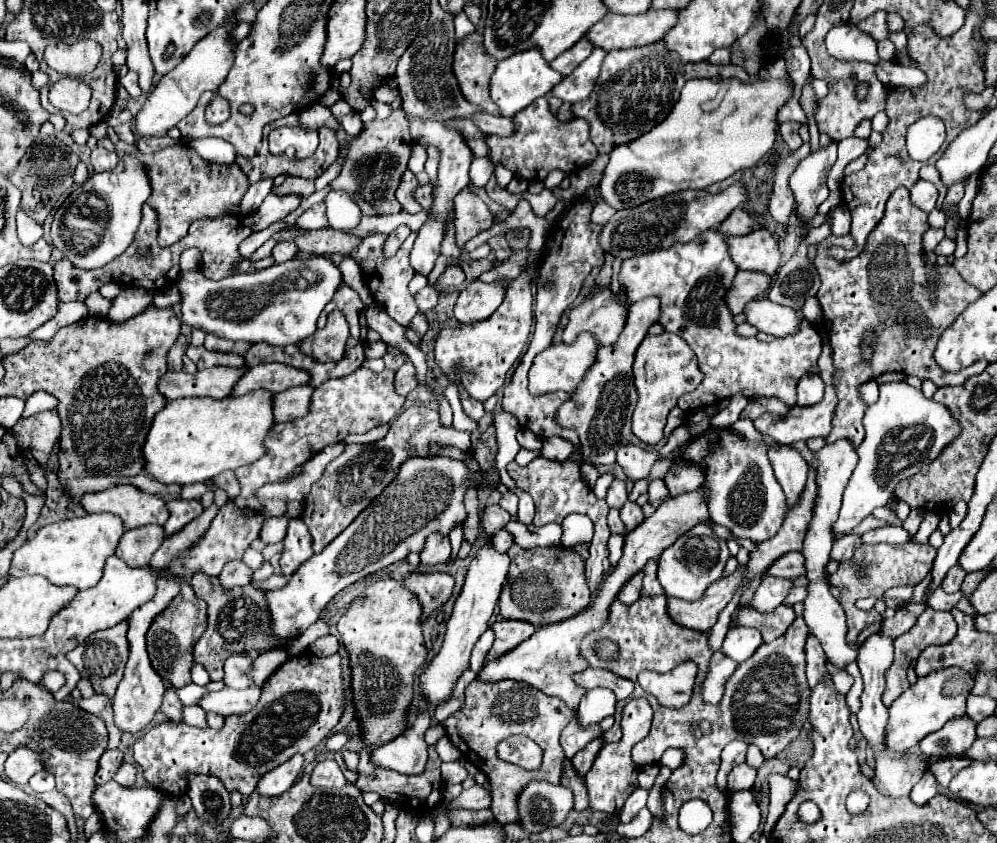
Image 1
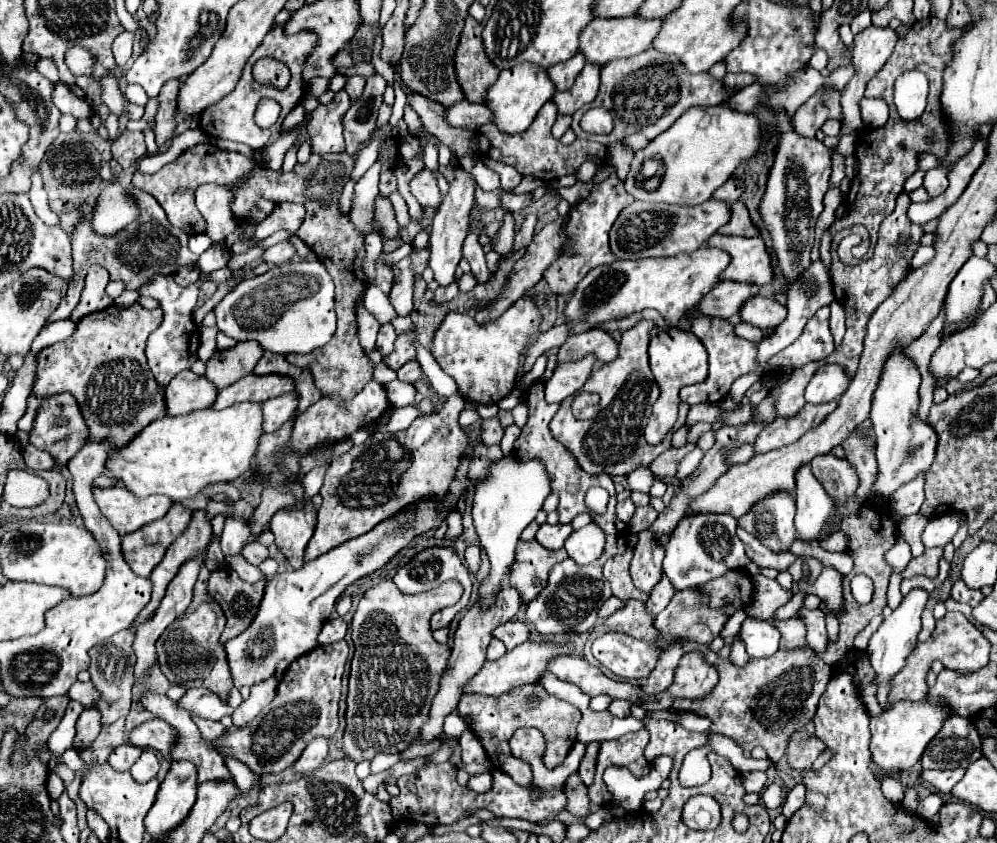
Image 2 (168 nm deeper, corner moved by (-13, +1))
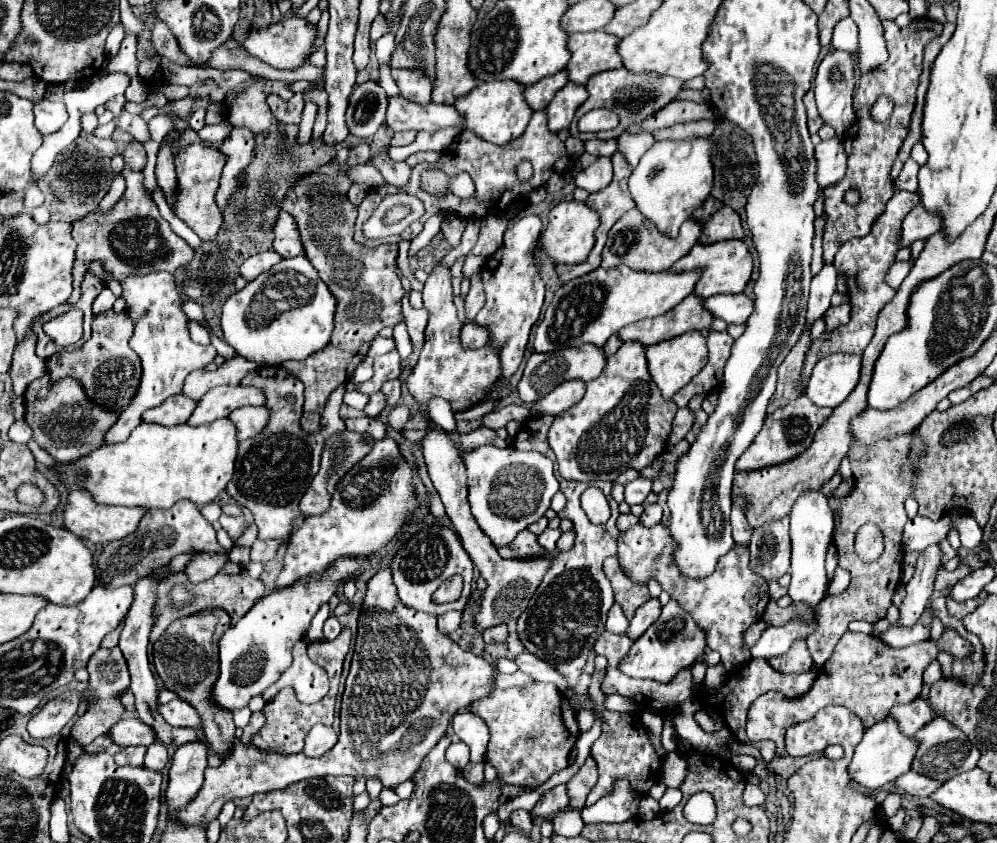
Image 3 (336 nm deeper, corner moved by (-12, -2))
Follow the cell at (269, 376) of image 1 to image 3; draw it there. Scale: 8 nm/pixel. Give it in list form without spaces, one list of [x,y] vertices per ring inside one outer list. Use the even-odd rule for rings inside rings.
[[[217,386],[199,400],[193,416],[187,420],[191,426],[213,422],[221,416],[229,416],[241,406],[261,406],[265,404],[265,392],[255,386]]]

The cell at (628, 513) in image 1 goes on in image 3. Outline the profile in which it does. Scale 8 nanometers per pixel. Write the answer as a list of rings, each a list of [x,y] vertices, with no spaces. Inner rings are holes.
[[[651,504],[651,506],[647,506],[645,508],[645,512],[641,514],[641,518],[639,518],[639,522],[643,524],[643,526],[655,526],[655,524],[659,524],[661,522],[661,518],[663,518],[663,510],[661,510],[661,506],[659,504]]]

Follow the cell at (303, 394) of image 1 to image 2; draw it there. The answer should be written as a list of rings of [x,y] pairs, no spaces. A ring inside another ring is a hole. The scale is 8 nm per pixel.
[[[286,393],[286,395],[274,397],[270,401],[264,401],[262,403],[262,413],[264,413],[262,431],[272,433],[280,425],[284,425],[292,417],[292,413],[296,411],[296,405],[298,405],[296,393]]]

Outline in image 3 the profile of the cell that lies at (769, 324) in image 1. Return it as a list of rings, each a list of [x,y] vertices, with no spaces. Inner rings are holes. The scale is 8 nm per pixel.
[[[717,294],[705,298],[705,306],[715,318],[727,324],[745,324],[755,310],[755,302],[745,294]]]

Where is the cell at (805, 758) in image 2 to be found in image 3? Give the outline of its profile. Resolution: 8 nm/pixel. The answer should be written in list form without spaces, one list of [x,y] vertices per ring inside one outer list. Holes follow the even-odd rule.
[[[945,628],[943,636],[939,640],[925,640],[921,644],[913,644],[907,648],[891,648],[887,646],[881,638],[867,636],[867,634],[855,634],[855,632],[845,632],[839,644],[835,646],[833,656],[829,662],[819,670],[819,676],[813,684],[813,688],[801,696],[801,700],[785,700],[777,692],[767,692],[759,696],[747,714],[747,736],[749,740],[773,740],[777,744],[777,758],[769,764],[769,770],[789,778],[793,776],[807,760],[817,758],[819,754],[811,754],[805,758],[793,758],[785,752],[785,732],[787,728],[811,720],[813,714],[827,704],[841,704],[849,708],[853,714],[857,714],[863,720],[863,726],[869,728],[875,722],[883,720],[889,710],[895,704],[907,704],[915,700],[921,694],[923,686],[923,670],[937,660],[939,652],[949,652],[953,658],[963,660],[973,654],[973,646],[969,640],[961,638],[957,630]]]

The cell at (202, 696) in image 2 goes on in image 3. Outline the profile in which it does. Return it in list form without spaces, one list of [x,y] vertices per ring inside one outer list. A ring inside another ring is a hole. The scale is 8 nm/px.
[[[175,698],[169,704],[163,704],[159,708],[159,712],[171,726],[193,726],[193,728],[203,726],[203,720],[201,720],[199,712],[181,698]]]

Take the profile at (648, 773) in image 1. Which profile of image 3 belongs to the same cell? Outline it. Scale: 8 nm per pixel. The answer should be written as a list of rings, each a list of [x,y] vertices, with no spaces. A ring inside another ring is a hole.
[[[667,788],[665,794],[663,794],[663,798],[659,800],[659,806],[661,806],[663,812],[667,812],[667,810],[673,810],[679,802],[681,802],[681,790]]]

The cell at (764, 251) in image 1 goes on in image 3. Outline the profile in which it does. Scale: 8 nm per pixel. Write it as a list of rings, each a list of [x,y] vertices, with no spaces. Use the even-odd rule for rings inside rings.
[[[723,240],[717,244],[695,244],[693,250],[673,264],[673,272],[685,272],[705,268],[701,280],[695,286],[695,294],[709,298],[713,294],[741,294],[745,292],[753,274],[753,256],[743,240]]]

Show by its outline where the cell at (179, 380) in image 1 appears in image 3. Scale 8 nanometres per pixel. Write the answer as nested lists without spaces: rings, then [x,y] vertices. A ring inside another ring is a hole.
[[[179,392],[177,396],[165,400],[161,406],[145,412],[143,420],[157,422],[163,426],[177,426],[177,424],[185,424],[195,408],[197,408],[197,400],[189,400],[183,392]]]

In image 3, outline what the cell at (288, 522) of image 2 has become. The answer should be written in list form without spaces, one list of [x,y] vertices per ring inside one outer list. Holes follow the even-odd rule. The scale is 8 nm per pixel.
[[[269,366],[247,374],[243,384],[259,386],[267,392],[267,406],[273,410],[273,416],[261,436],[239,442],[235,474],[227,484],[227,492],[241,506],[253,512],[261,540],[281,540],[287,544],[295,520],[301,518],[299,500],[319,472],[325,442],[321,442],[317,436],[305,436],[305,432],[301,432],[299,418],[303,414],[303,382],[299,378],[289,376],[281,368]],[[289,396],[293,396],[293,402],[289,402]]]

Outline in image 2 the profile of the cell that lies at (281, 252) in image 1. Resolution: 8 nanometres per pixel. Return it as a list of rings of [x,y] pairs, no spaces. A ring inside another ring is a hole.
[[[284,241],[284,243],[278,243],[274,247],[268,247],[264,253],[262,253],[262,261],[268,263],[268,265],[280,265],[280,263],[288,263],[292,257],[294,257],[294,247]]]

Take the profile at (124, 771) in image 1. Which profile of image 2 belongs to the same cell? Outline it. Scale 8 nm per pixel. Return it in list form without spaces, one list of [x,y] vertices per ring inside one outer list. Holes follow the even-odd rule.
[[[144,751],[140,755],[140,759],[130,769],[130,773],[134,775],[134,779],[142,781],[142,783],[154,779],[158,771],[160,771],[160,759],[158,759],[158,755],[154,751]]]

